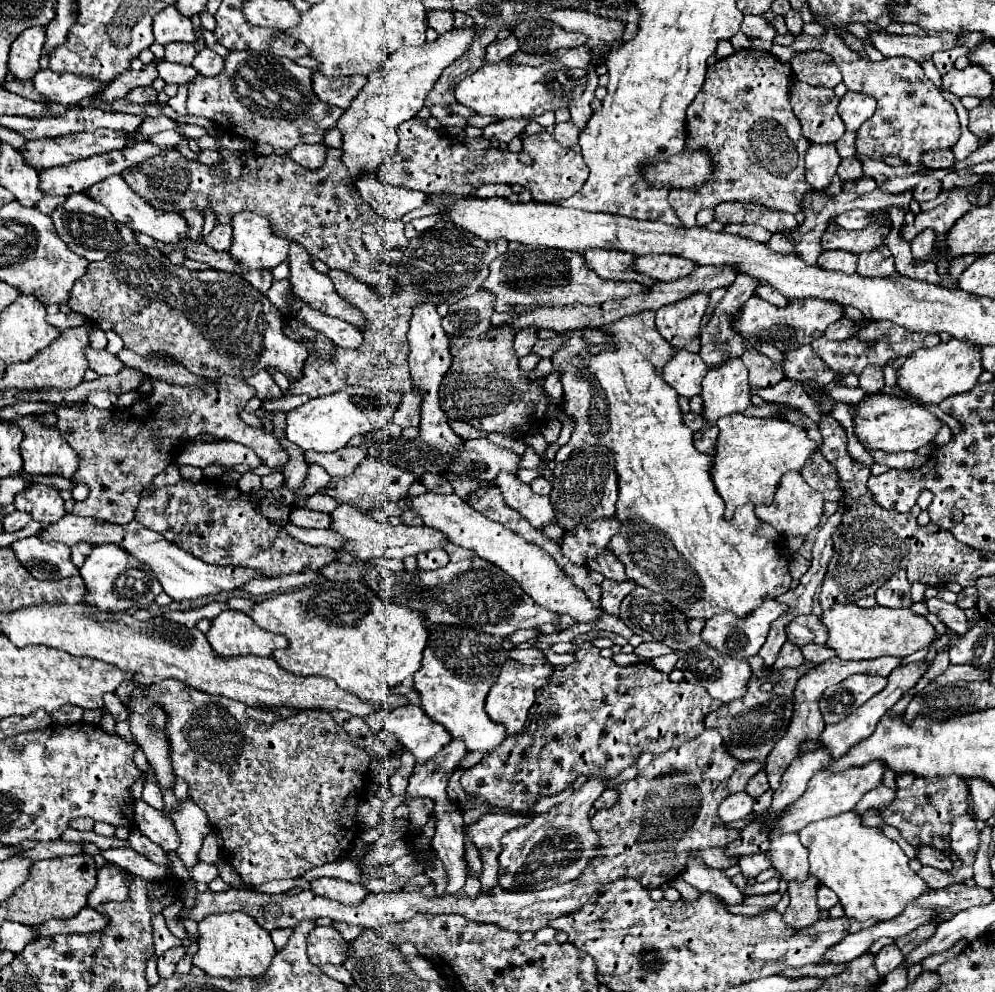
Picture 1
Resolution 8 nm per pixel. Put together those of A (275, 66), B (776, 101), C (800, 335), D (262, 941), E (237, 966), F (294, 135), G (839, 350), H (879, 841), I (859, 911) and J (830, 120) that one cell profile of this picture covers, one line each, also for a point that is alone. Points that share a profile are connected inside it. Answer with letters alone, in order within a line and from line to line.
A F
B
C
D E
G
H I
J

